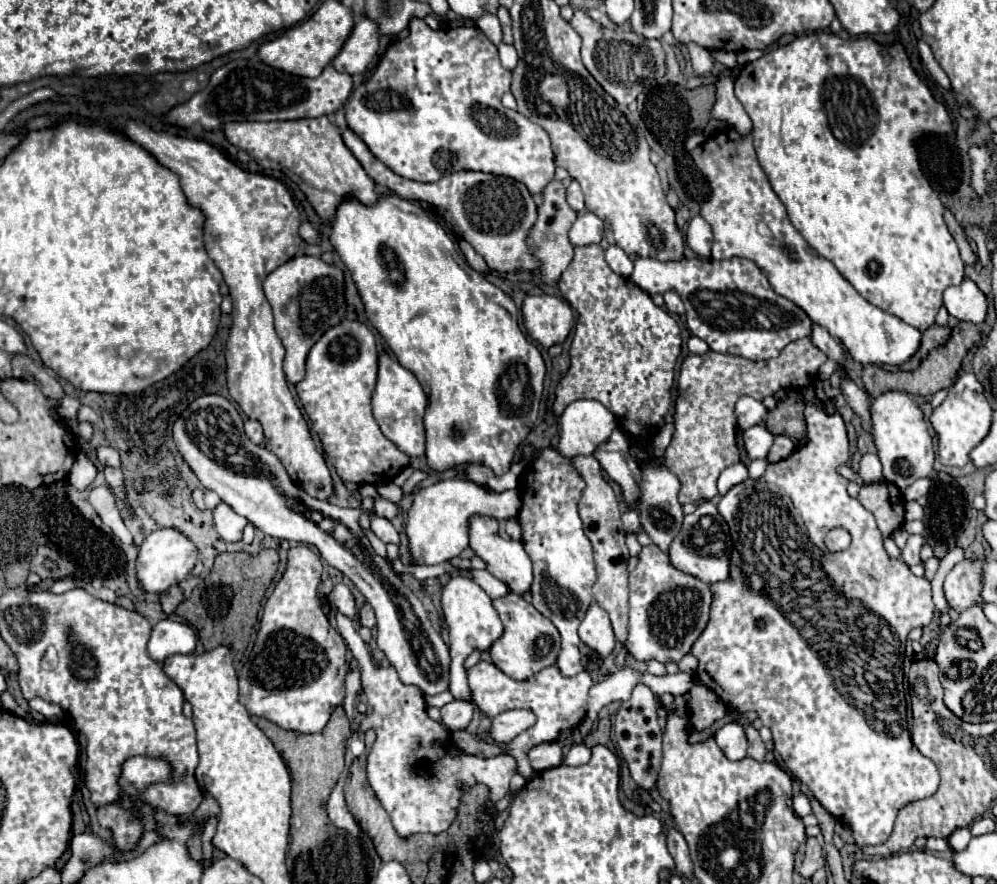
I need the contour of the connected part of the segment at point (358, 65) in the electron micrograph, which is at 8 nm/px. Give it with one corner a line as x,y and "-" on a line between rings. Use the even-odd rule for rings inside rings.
363,14
363,18
355,22
341,52
335,56
333,66
339,72
349,72
349,74
365,72
369,62
377,56
379,42
381,42
379,24
367,14

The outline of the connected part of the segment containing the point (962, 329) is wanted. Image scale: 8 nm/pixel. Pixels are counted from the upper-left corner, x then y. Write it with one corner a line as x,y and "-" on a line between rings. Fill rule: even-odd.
959,322
951,330
951,336
947,338
947,342
941,344
941,346
937,346
937,348
933,348
933,350
929,350
929,354
925,356
925,360
913,372
887,372
887,370
883,370
883,368
879,368
875,364
865,366
865,370
863,370
865,388
873,396
879,396
885,390
903,390
903,392
909,392
909,394
923,394
923,396
935,394
937,390
947,388
951,384
951,378
957,372
957,368
961,366
961,360
963,360
965,352
973,344
979,344
979,342
981,342
979,328
975,324
969,324
969,322

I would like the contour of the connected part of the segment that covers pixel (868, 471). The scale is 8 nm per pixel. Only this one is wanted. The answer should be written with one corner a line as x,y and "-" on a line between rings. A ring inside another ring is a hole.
867,452
867,454
861,458
859,474
861,474
861,478
863,478
865,484
885,482
885,478
883,478
883,468
881,468
881,460
879,460
879,456
873,454
873,452

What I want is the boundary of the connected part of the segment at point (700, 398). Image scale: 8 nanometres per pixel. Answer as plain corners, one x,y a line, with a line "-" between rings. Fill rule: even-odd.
801,338
789,342
777,358
771,360
749,360
743,356
705,352
703,356
689,354
679,372
677,400
675,400
675,432
665,452
665,468
671,470
679,482
679,502
699,502
717,496
717,476
723,468
739,462
737,448
737,418
735,402
741,396
763,400
781,388
801,388
815,380
819,366
827,356
809,340

